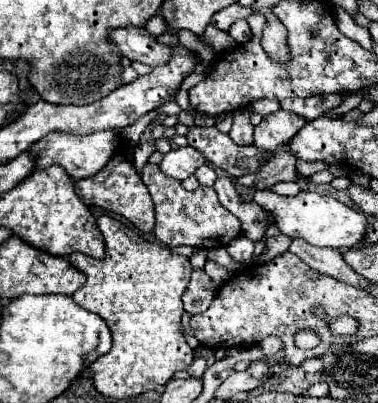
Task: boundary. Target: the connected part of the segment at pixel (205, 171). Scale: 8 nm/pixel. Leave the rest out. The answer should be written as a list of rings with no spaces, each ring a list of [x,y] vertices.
[[[202,165],[196,173],[196,179],[202,187],[214,187],[214,181],[216,181],[216,171],[210,167],[210,165]]]

